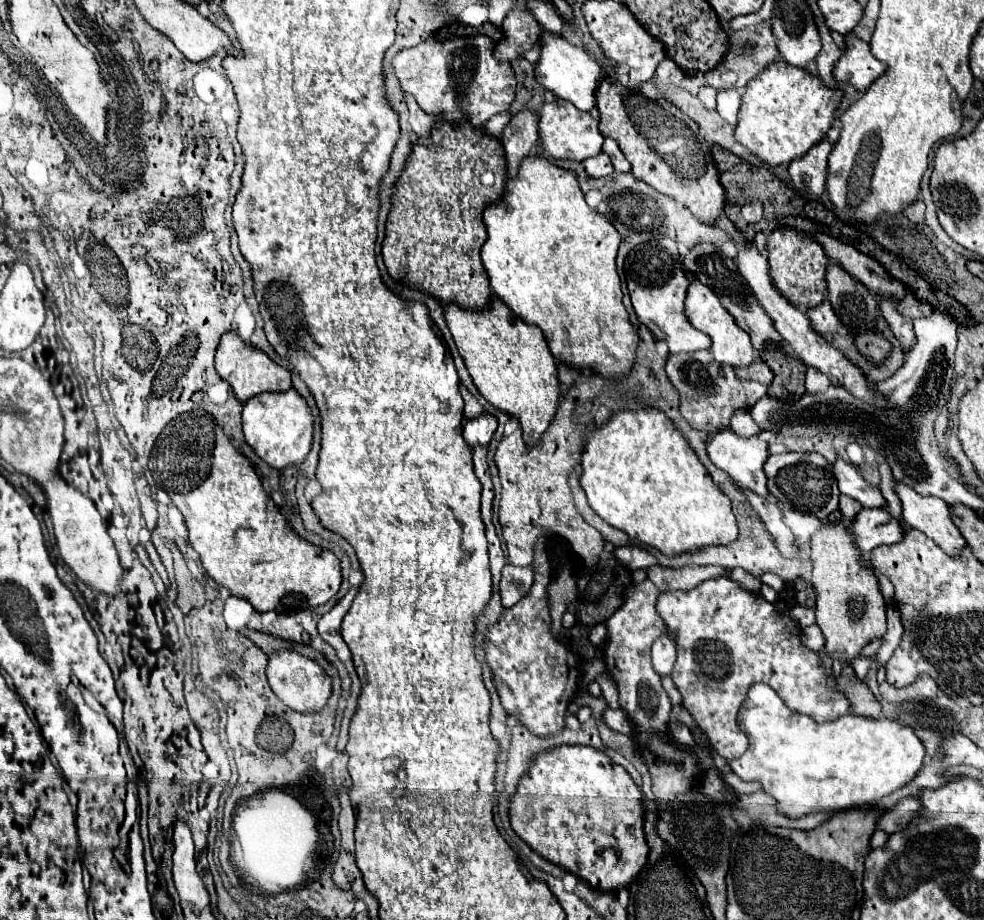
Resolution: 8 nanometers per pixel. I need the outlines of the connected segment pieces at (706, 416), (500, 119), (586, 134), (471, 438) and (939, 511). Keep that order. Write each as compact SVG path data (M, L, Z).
M708 350L670 354L666 360L666 374L680 394L680 412L684 420L702 434L708 434L714 428L708 426L708 422L720 422L718 426L728 424L734 410L748 410L768 390L758 382L738 380L734 368L712 360L712 354Z
M502 112L500 116L494 116L494 120L490 120L486 126L484 126L484 134L492 136L492 138L500 138L502 136L502 130L504 126L510 122L510 114L508 112Z
M554 100L552 104L544 104L538 110L538 116L540 116L538 122L540 144L554 160L582 162L590 156L600 154L604 138L598 132L598 120L590 112L580 112L574 104L568 104L564 100Z
M478 416L476 420L468 420L464 426L464 440L470 448L474 446L488 446L496 432L496 418L494 416Z
M902 482L894 484L894 492L902 502L902 520L906 526L924 532L952 556L956 556L966 546L952 520L950 506L944 504L944 500L936 496L922 496Z

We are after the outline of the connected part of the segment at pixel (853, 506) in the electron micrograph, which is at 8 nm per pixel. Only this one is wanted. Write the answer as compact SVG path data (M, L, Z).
M840 496L838 510L840 510L844 522L848 522L848 520L850 520L850 518L860 510L860 508L862 508L862 506L860 506L856 500L852 500L852 498L848 498L848 496Z

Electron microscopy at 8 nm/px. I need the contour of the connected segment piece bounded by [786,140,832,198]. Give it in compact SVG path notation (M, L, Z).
M822 140L816 146L812 146L812 150L806 156L802 156L800 160L796 160L788 166L786 184L792 190L802 192L810 198L820 196L824 190L826 162L828 162L830 150L832 150L832 144L828 140Z

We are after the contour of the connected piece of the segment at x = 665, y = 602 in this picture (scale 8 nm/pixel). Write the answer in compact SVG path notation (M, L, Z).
M728 572L718 578L704 580L700 586L688 592L660 592L656 600L656 612L666 626L666 634L676 640L676 666L672 680L684 698L682 704L722 758L732 760L742 756L748 748L746 736L736 726L736 714L742 700L746 698L748 688L756 682L774 688L792 712L810 716L818 724L824 720L832 722L848 714L848 700L828 686L826 674L818 664L818 654L802 644L800 626L796 628L796 622L788 614L778 612L758 592L750 594L744 590L738 582L732 580Z

